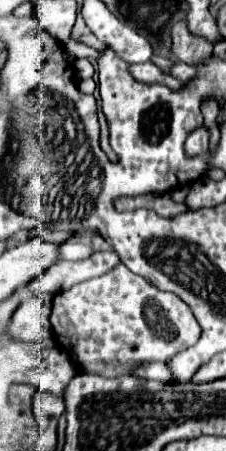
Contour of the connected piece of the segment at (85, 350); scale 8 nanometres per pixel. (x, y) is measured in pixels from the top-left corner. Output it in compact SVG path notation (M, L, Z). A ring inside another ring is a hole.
M120 264L120 268L114 268L114 272L108 272L106 276L86 280L82 284L76 284L68 292L56 294L52 300L50 320L56 340L70 352L76 366L106 378L128 374L130 364L134 362L166 362L176 352L182 352L184 348L196 344L202 334L202 328L194 318L192 310L186 306L186 302L182 302L172 292L158 290L146 278L130 272L124 264Z

